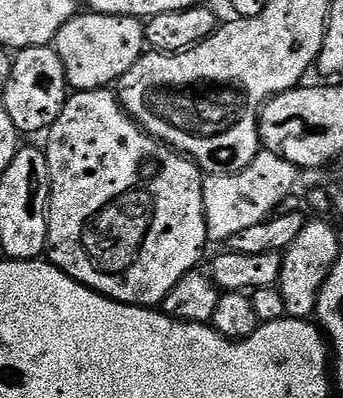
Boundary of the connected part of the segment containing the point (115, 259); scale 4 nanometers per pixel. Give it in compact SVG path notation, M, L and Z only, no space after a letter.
M111 89L82 90L73 93L65 102L62 112L56 117L56 122L47 131L48 146L48 249L47 261L66 272L75 282L89 286L98 294L112 298L115 302L125 302L127 306L143 306L145 308L159 307L166 300L166 296L186 276L201 264L200 257L204 254L204 245L209 245L208 229L204 216L204 201L202 188L205 175L199 166L190 158L185 158L171 146L164 145L157 138L151 138L146 131L141 130L120 105L119 97Z

